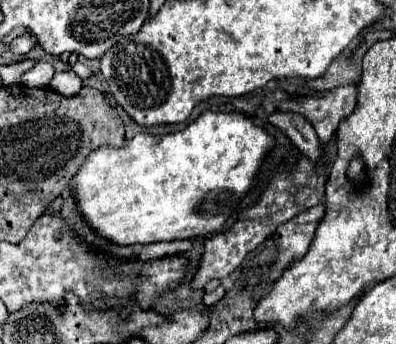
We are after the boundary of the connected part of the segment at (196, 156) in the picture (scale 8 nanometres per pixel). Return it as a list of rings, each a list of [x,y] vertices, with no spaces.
[[[203,112],[195,122],[179,132],[153,136],[137,134],[121,148],[101,146],[81,166],[79,174],[69,184],[79,216],[103,240],[117,246],[171,242],[179,238],[207,236],[221,230],[225,220],[237,210],[239,200],[247,194],[253,178],[275,140],[249,118],[239,112]]]

